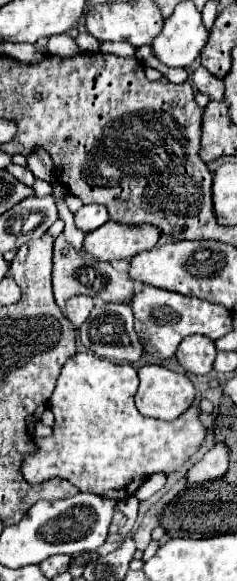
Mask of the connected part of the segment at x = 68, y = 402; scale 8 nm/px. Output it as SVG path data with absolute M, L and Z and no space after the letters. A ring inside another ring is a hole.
M76 354L74 358L70 358L70 362L66 362L66 366L62 368L60 376L58 376L58 384L56 384L56 390L48 402L50 410L54 412L54 426L52 426L52 436L48 438L36 438L34 444L36 444L36 452L32 454L26 454L24 460L22 460L22 476L28 484L42 484L46 480L52 480L52 478L64 478L68 482L72 482L80 492L90 492L90 494L96 494L96 496L104 496L104 498L112 498L112 500L126 500L130 496L136 494L136 490L140 488L140 484L150 478L152 474L170 474L170 472L176 472L184 466L184 462L188 462L196 452L198 448L204 444L206 440L206 434L208 434L208 428L200 422L200 408L198 406L190 406L180 418L172 420L172 422L164 422L164 420L154 420L154 418L146 418L142 416L136 406L134 406L134 394L136 394L136 388L138 388L138 370L130 364L114 364L110 360L104 360L104 358L96 358L92 354Z

